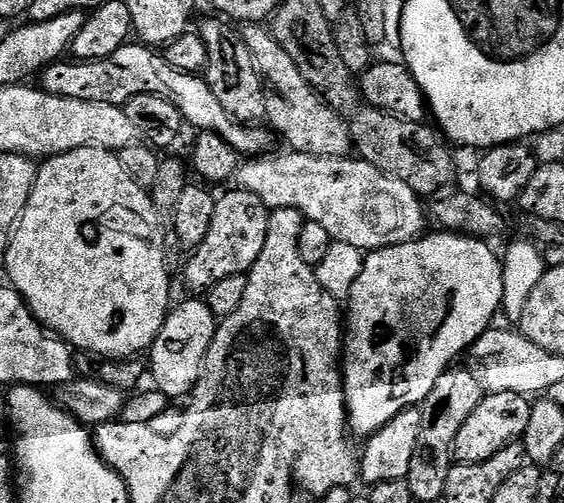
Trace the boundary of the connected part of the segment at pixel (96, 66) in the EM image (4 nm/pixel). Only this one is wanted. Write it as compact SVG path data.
M131 41L125 47L116 49L112 57L66 62L56 62L41 72L41 90L47 91L49 95L59 95L76 101L107 103L120 108L125 108L126 103L132 101L132 97L159 95L172 101L172 105L180 109L183 120L189 126L191 123L198 131L211 131L224 137L224 141L228 141L228 145L232 145L232 149L236 149L239 156L261 157L275 150L276 135L273 130L262 125L247 125L233 119L224 109L224 105L216 101L216 93L212 93L202 75L184 73L176 69L167 61L165 54L159 53L149 45Z

